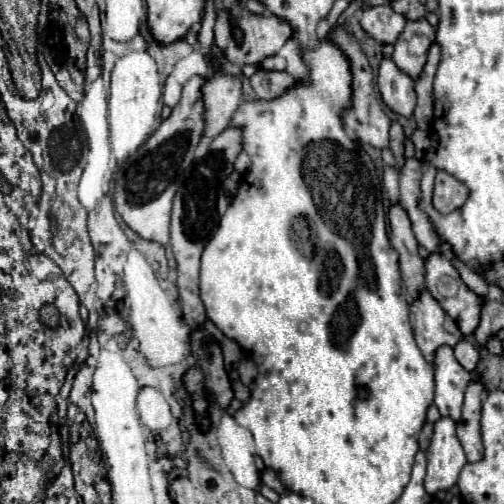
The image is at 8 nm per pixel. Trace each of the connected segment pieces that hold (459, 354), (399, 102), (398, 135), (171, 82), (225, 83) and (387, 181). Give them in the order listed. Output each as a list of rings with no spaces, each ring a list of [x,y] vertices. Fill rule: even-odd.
[[[462,339],[462,341],[454,347],[454,355],[456,355],[458,363],[460,363],[466,371],[474,371],[476,365],[478,365],[478,361],[480,361],[478,351],[476,351],[474,345],[468,343],[466,339]]]
[[[386,57],[382,59],[378,71],[378,89],[382,93],[384,103],[398,115],[410,117],[416,105],[416,91],[414,81],[396,67],[396,63]]]
[[[394,121],[392,127],[390,127],[390,149],[392,149],[398,165],[404,163],[404,157],[402,157],[402,153],[404,153],[404,139],[406,139],[406,135],[404,135],[402,125],[398,121]]]
[[[168,77],[164,85],[164,103],[168,107],[174,107],[180,101],[180,91],[182,91],[182,85],[174,77]]]
[[[214,65],[212,71],[214,77],[206,79],[202,93],[206,105],[206,133],[216,137],[228,127],[234,109],[240,105],[242,89],[240,81],[230,73],[220,73],[218,65]]]
[[[384,167],[383,187],[390,197],[390,203],[396,205],[400,201],[400,195],[398,195],[398,171],[394,167]]]

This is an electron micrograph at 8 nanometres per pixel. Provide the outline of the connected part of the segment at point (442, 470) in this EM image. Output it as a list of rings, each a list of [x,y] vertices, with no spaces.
[[[442,417],[434,423],[434,435],[430,439],[430,447],[426,449],[426,459],[428,471],[424,487],[428,495],[456,485],[460,471],[466,465],[466,455],[456,437],[456,423],[450,421],[450,417]]]

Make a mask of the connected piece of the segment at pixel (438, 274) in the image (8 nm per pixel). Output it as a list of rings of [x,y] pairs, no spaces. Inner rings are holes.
[[[442,253],[426,257],[426,289],[440,307],[456,321],[462,335],[472,335],[480,321],[480,299],[470,291],[460,273]]]

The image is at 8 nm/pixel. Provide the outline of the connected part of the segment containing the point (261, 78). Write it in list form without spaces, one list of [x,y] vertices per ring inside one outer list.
[[[258,69],[250,77],[250,85],[260,99],[274,99],[278,93],[284,93],[288,87],[296,85],[296,79],[286,71],[264,71]]]

